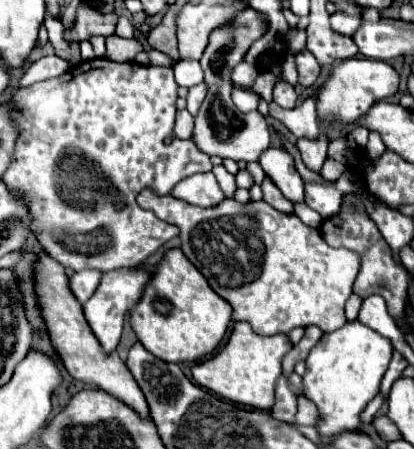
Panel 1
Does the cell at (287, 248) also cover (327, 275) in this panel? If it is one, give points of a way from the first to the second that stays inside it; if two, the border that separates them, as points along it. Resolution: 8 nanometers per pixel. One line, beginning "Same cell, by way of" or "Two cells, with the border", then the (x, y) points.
Same cell, by way of (322, 271)

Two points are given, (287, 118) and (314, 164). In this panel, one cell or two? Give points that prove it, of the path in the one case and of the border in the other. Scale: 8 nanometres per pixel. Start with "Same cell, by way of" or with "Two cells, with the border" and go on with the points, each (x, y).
Two cells, with the border (298, 139), (306, 138), (311, 140), (317, 140), (317, 138), (320, 138), (321, 129), (319, 126), (319, 122)

